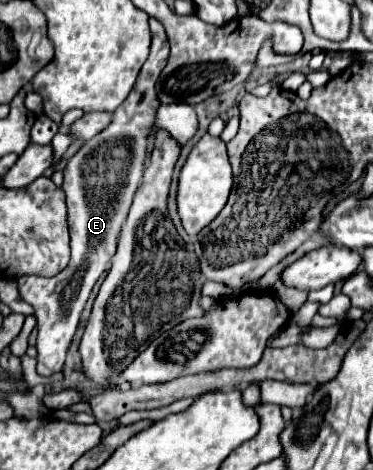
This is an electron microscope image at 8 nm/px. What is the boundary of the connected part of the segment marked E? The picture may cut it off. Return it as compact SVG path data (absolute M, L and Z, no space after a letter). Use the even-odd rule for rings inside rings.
M151 19L151 53L143 63L137 81L127 95L125 103L117 107L113 119L107 129L87 141L67 163L63 169L63 191L67 195L67 221L71 233L71 261L69 265L55 277L37 277L23 275L17 277L19 295L35 307L37 317L37 373L53 375L61 371L65 353L71 345L75 329L79 325L81 311L87 303L87 297L103 275L117 249L117 231L121 231L121 223L129 213L129 203L133 199L133 191L139 187L143 177L143 159L145 159L145 127L153 123L153 111L157 111L159 103L155 97L155 83L161 67L169 57L169 43L161 23Z

